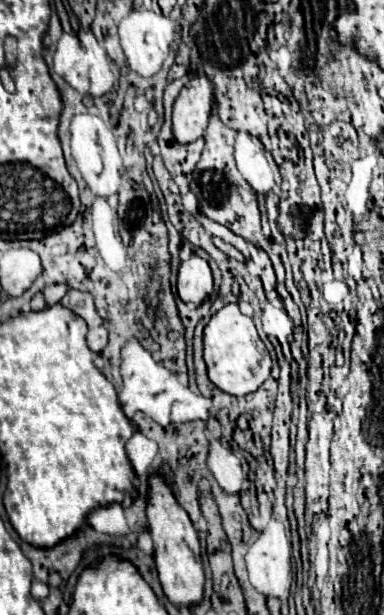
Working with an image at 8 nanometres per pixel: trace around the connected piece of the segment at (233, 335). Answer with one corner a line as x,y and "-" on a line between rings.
225,304
219,312
213,314
209,324
205,326
203,344
205,344
203,358
207,364
209,380
223,392
233,396
245,396
255,392
269,378
271,372
269,352
261,342
253,320
241,314
237,304

